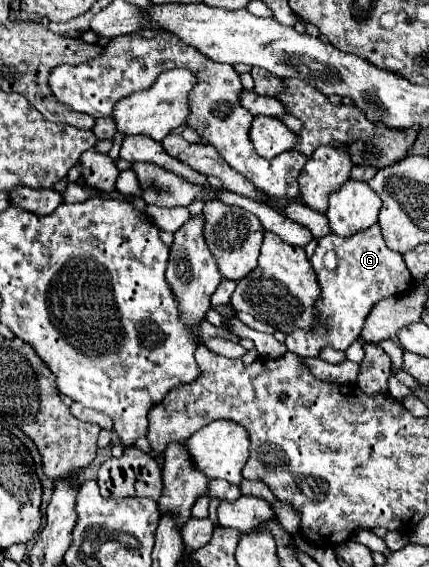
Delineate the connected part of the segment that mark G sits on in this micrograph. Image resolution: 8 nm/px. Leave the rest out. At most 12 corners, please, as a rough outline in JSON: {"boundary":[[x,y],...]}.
{"boundary":[[378,224],[320,238],[320,322],[284,342],[346,350],[378,300],[412,288]]}

